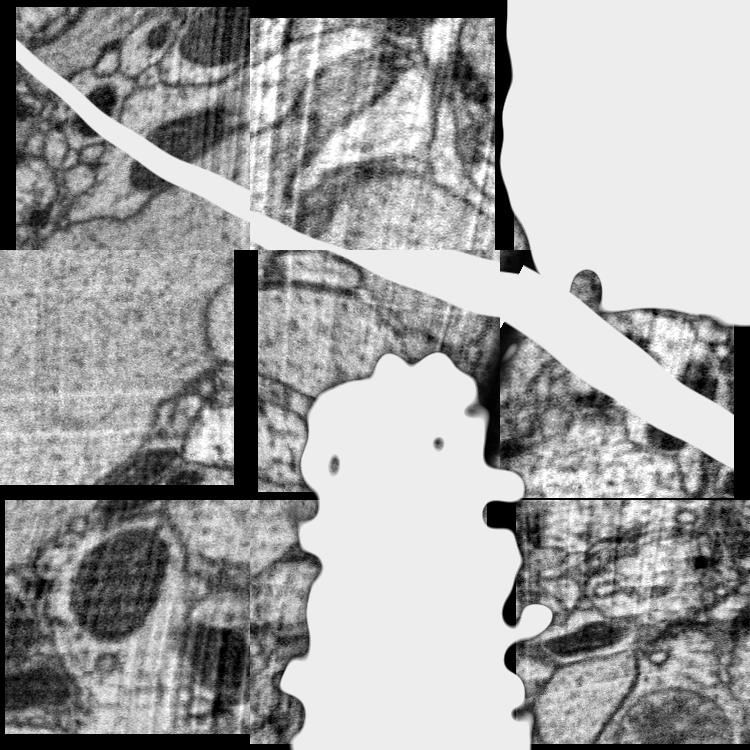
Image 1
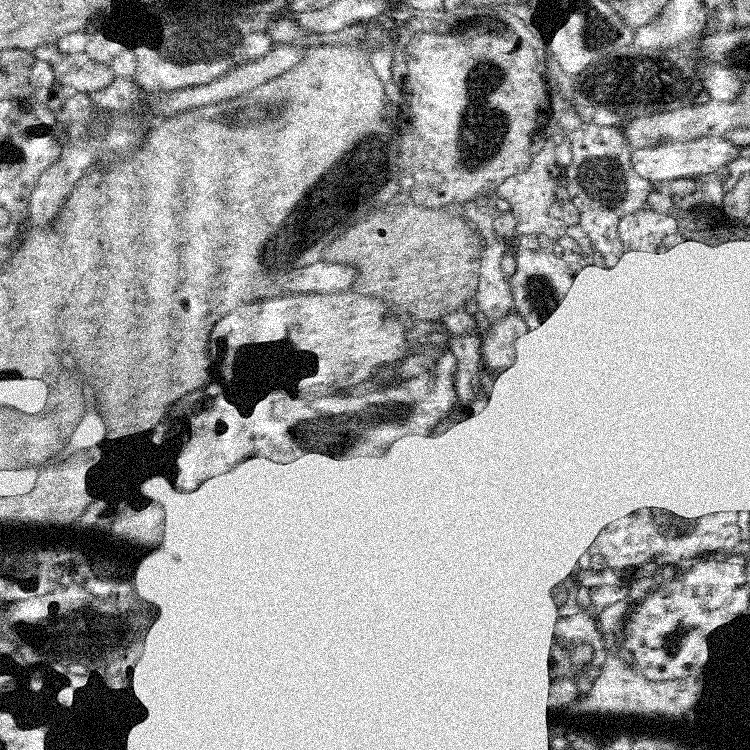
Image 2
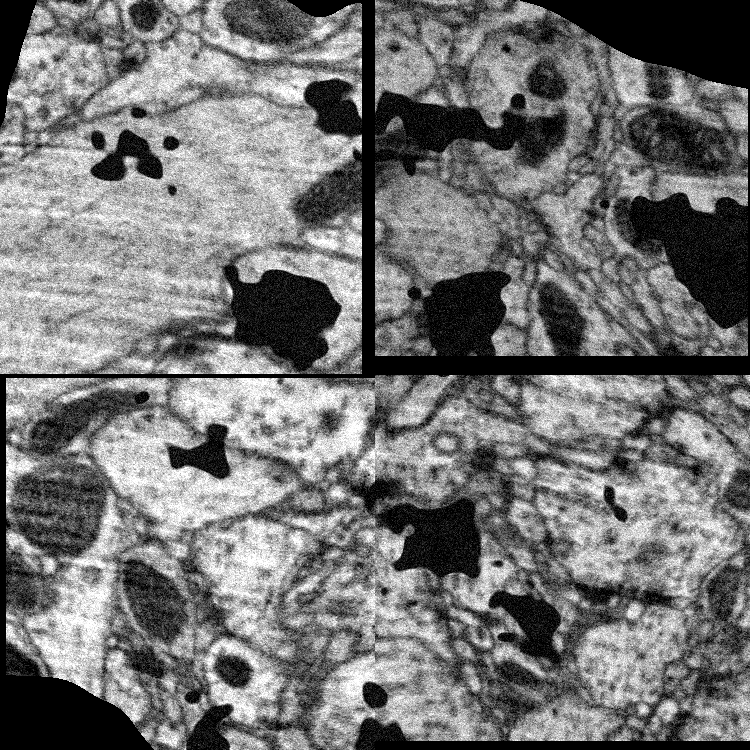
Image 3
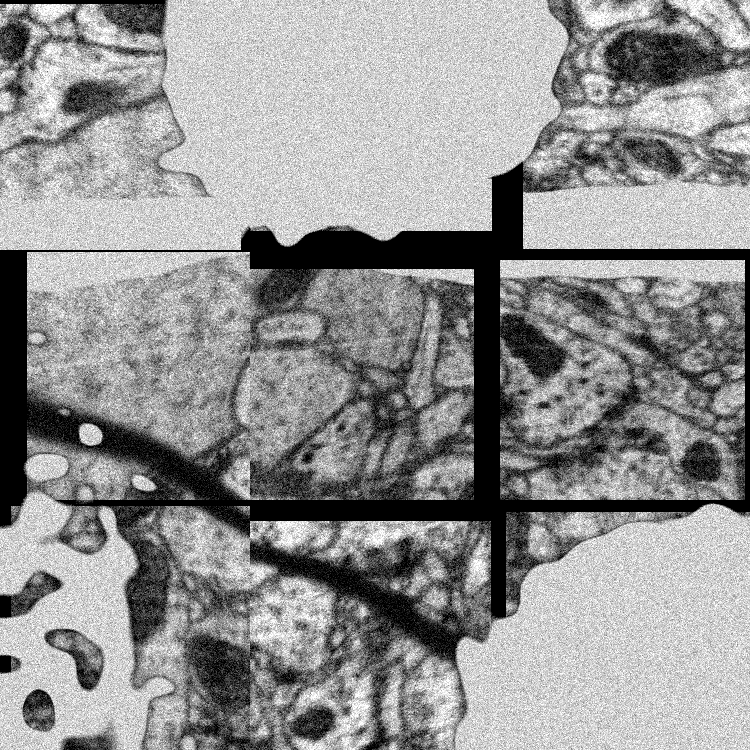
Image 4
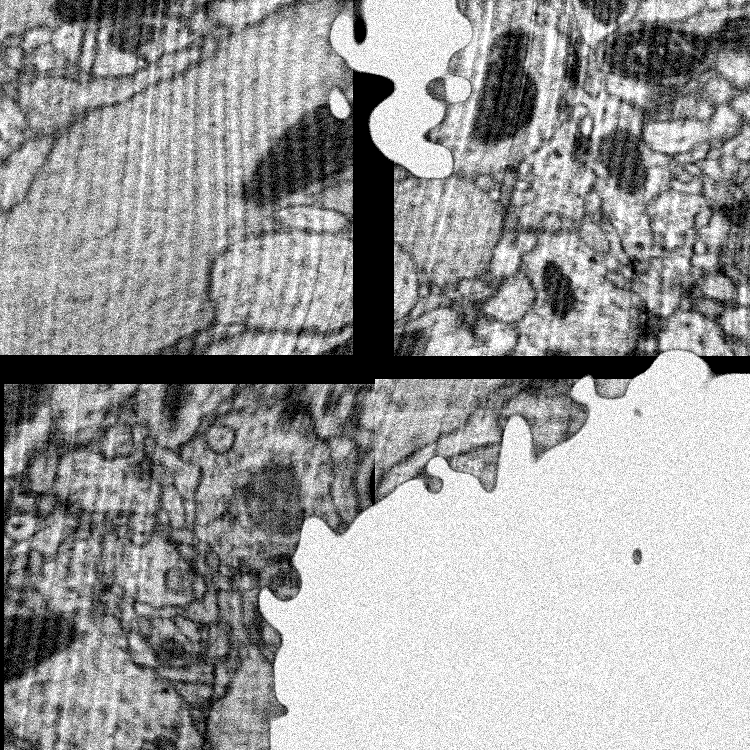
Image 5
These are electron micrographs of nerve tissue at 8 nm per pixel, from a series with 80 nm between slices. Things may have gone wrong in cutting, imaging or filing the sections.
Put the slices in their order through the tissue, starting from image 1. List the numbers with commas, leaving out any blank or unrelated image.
1, 4, 3, 2, 5

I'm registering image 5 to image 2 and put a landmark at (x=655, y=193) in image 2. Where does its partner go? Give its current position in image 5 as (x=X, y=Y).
(x=677, y=169)

